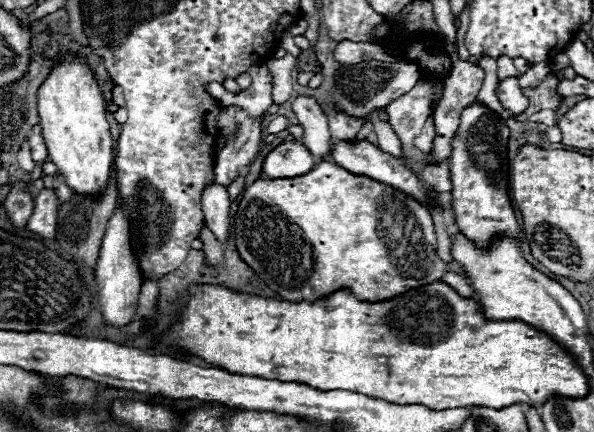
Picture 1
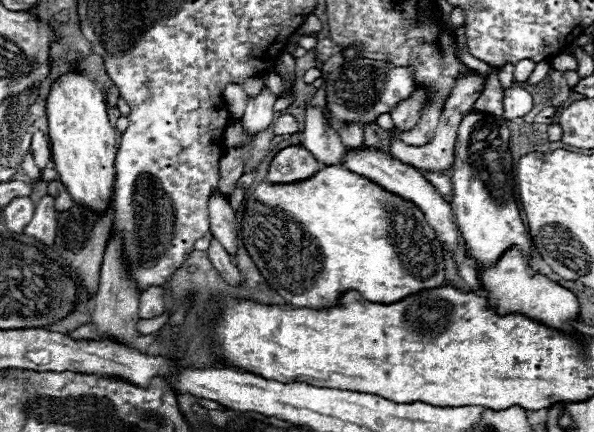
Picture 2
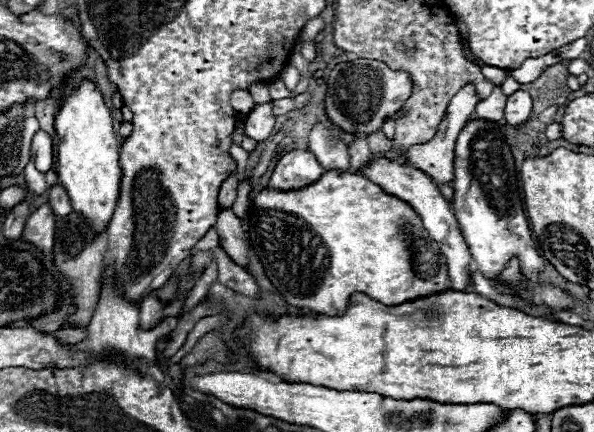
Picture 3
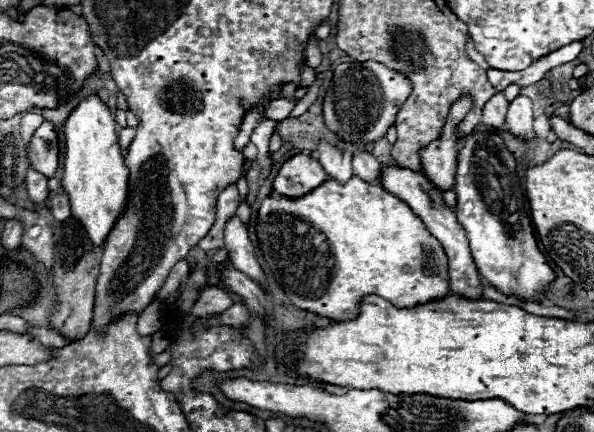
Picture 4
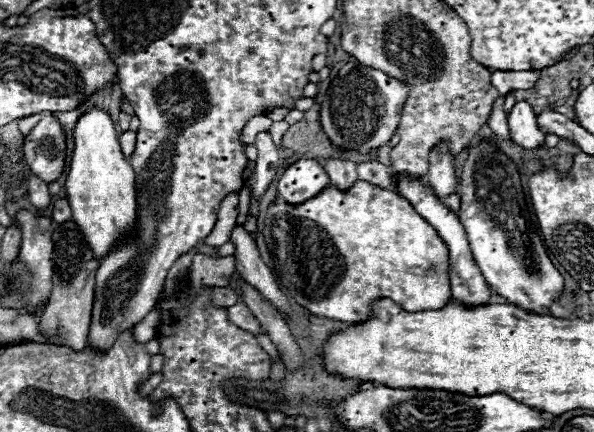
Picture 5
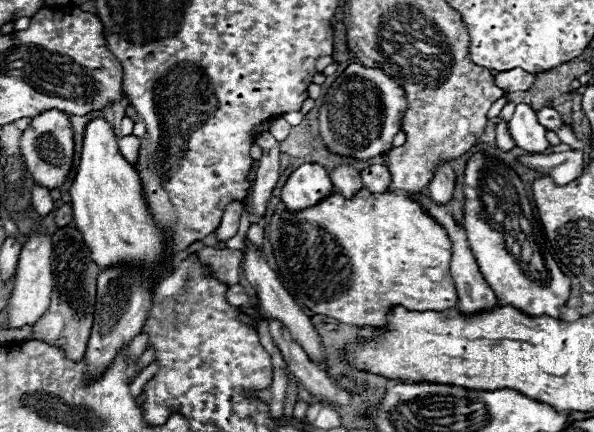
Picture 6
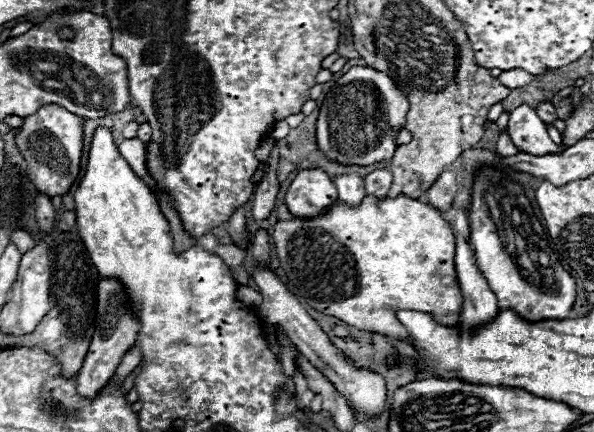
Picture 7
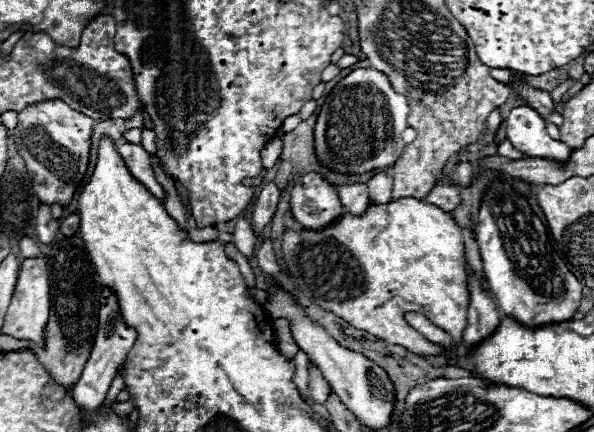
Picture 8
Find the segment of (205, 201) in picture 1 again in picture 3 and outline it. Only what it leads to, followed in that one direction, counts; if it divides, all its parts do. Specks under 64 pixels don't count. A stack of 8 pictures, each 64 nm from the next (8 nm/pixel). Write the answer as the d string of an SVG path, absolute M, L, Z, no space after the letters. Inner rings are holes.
M220 210L216 216L216 232L220 236L220 244L222 248L228 252L228 256L240 264L242 268L248 262L248 244L244 238L244 230L242 230L242 222L240 218L230 210Z

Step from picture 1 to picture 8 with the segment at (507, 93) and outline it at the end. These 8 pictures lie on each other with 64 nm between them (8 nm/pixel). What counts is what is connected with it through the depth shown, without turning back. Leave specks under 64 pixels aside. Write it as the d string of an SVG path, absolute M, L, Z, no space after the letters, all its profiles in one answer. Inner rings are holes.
M518 106L508 114L506 138L516 150L532 158L552 158L564 162L570 156L570 148L548 136L546 120L530 106Z

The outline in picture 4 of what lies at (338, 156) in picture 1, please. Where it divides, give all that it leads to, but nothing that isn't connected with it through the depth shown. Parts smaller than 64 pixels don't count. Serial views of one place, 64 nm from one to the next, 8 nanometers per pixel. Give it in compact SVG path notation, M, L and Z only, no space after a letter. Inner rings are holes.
M382 166L378 182L380 182L380 186L384 190L388 190L390 194L394 194L400 200L404 200L418 214L418 218L426 224L428 232L432 232L432 236L442 244L442 248L444 248L444 252L448 256L450 292L462 294L462 296L468 296L468 298L482 298L482 278L480 278L480 272L474 266L466 232L460 226L460 222L456 220L456 214L444 204L442 192L422 172L412 172L410 168Z

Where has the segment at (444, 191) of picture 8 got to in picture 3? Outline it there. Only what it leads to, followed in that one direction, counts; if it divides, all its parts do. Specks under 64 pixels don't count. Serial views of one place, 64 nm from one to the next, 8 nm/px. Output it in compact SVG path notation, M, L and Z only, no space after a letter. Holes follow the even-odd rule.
M474 84L462 86L460 92L456 92L456 96L450 100L450 104L446 108L446 114L444 114L444 118L442 118L442 122L438 126L436 136L430 142L426 142L426 144L408 148L408 152L404 156L406 162L412 164L414 168L422 170L424 174L428 174L434 182L450 182L452 176L454 176L454 146L456 146L456 138L458 138L464 122L468 120L468 116L474 114L474 106L478 104L478 100L480 100L480 96L478 96Z

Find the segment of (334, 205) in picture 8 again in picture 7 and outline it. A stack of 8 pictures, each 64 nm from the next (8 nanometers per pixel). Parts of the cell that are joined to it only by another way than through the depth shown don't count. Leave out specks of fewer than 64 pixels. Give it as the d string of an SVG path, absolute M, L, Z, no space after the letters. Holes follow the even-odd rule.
M322 168L300 170L284 196L288 210L298 218L318 216L334 200L338 200L336 186Z

